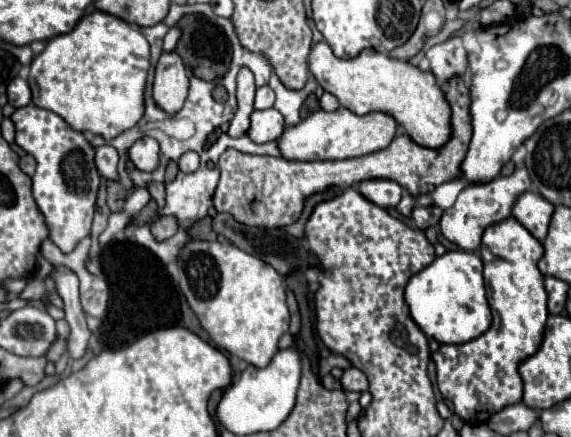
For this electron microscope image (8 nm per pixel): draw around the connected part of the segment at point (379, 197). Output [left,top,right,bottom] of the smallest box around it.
[358,179,402,209]

